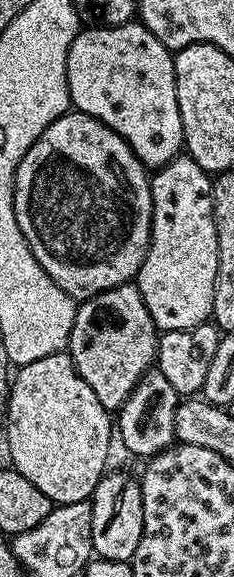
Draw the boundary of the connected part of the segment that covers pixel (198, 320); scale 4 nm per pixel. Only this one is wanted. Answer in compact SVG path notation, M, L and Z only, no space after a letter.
M186 155L154 170L151 182L151 242L137 274L139 294L156 330L181 331L204 324L211 317L217 279L217 227L213 223L212 178Z

